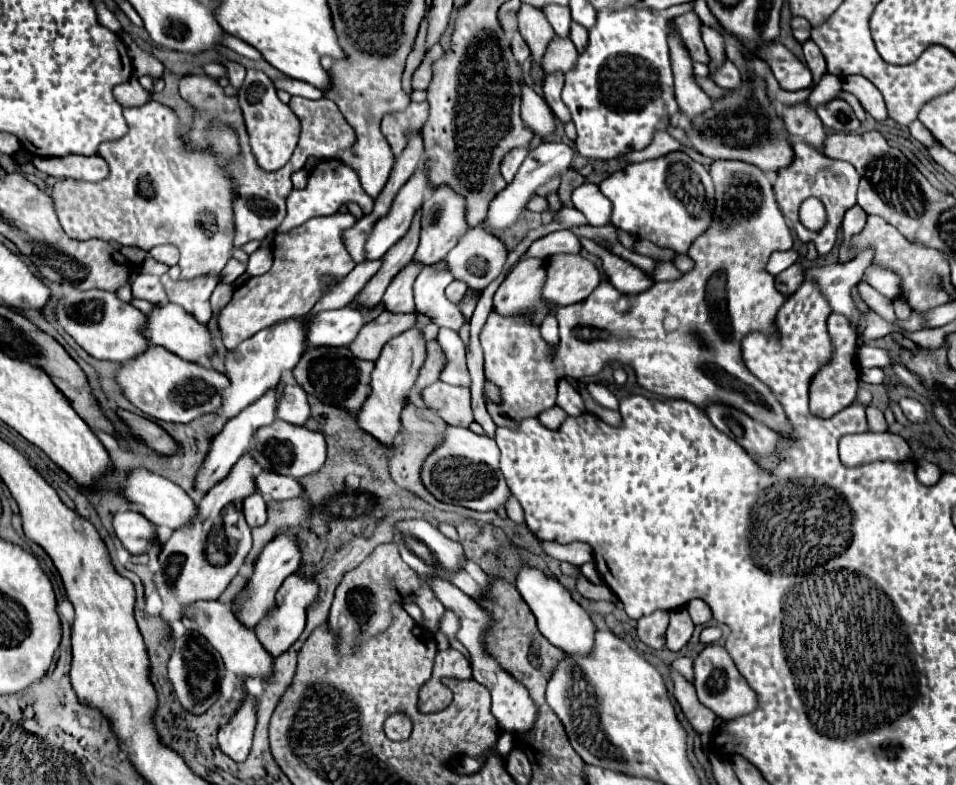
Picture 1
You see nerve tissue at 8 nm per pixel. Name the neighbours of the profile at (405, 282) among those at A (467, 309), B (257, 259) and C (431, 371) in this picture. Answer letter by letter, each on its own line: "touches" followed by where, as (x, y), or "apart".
A: apart
B: apart
C: apart

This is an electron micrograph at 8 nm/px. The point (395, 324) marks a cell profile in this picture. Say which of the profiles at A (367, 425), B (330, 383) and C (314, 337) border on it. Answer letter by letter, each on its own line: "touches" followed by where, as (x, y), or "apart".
A: touches (392, 338)
B: touches (354, 356)
C: touches (357, 332)

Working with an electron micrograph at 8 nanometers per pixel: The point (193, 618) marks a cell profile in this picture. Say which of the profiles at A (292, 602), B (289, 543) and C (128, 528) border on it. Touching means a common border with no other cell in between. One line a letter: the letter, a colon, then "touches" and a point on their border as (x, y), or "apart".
A: touches (263, 646)
B: touches (238, 619)
C: apart

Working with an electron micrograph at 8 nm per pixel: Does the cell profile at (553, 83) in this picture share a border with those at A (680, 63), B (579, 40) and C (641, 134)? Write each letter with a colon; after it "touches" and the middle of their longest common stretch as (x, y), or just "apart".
A: apart
B: apart
C: touches (562, 100)

